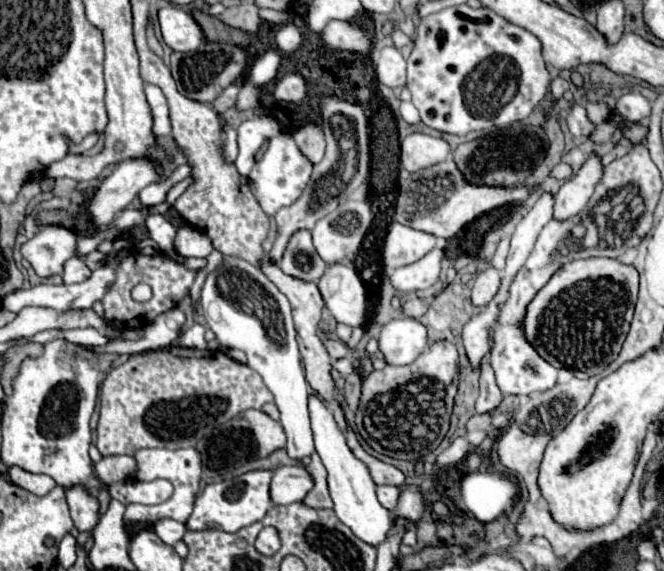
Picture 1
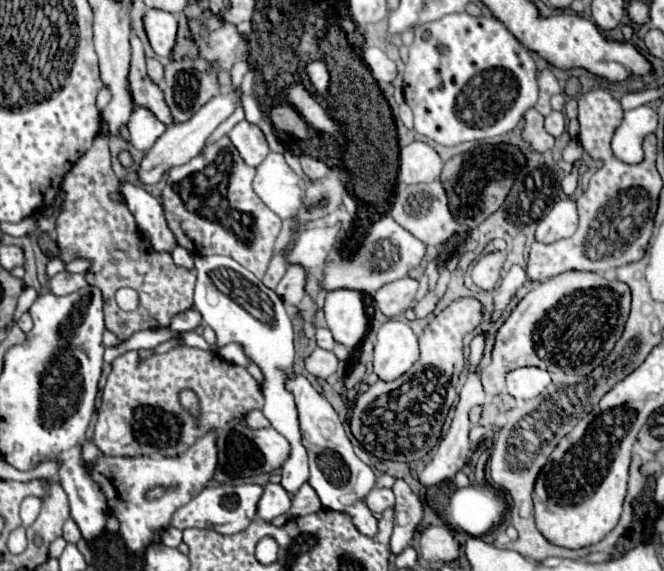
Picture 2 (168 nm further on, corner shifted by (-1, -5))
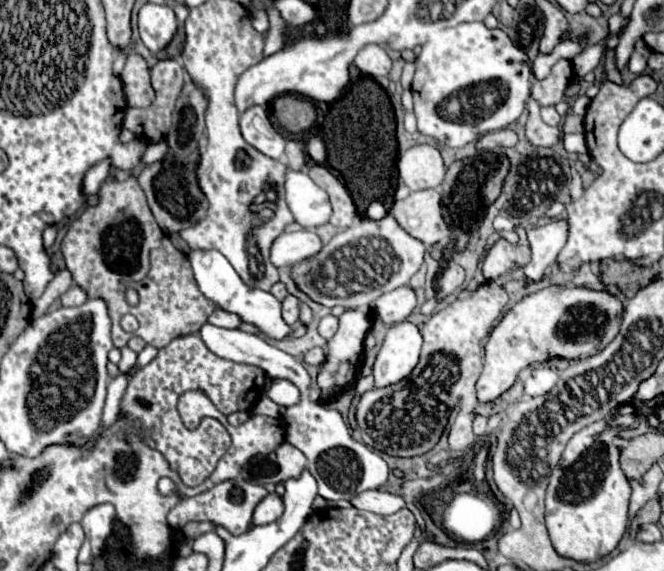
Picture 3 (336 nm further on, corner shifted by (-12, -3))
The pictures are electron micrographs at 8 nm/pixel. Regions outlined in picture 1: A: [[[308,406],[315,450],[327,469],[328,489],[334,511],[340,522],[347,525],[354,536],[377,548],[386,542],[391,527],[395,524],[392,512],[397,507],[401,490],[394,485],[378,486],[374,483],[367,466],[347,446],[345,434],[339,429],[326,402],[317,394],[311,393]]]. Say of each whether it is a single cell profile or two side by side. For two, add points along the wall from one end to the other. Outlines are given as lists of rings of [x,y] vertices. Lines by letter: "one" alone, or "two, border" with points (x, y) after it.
A: two, border (377, 485), (375, 488), (376, 497), (386, 508), (392, 511)

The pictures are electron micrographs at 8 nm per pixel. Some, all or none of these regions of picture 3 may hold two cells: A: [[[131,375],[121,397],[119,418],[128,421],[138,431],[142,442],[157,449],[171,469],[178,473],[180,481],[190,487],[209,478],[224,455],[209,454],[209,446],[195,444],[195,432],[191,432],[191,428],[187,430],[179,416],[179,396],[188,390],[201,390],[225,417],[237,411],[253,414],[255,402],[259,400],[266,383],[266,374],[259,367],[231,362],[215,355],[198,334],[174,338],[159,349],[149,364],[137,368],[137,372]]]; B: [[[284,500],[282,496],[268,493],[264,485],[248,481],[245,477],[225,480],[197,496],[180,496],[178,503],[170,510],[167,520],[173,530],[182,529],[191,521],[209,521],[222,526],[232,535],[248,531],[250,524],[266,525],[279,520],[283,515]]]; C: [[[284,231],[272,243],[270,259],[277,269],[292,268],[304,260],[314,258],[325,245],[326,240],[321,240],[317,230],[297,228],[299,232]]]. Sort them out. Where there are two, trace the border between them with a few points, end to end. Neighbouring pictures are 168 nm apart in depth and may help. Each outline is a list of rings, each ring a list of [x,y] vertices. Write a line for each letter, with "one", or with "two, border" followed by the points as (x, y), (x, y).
A: one
B: two, border (267, 492), (254, 507), (251, 518), (252, 522)
C: one

